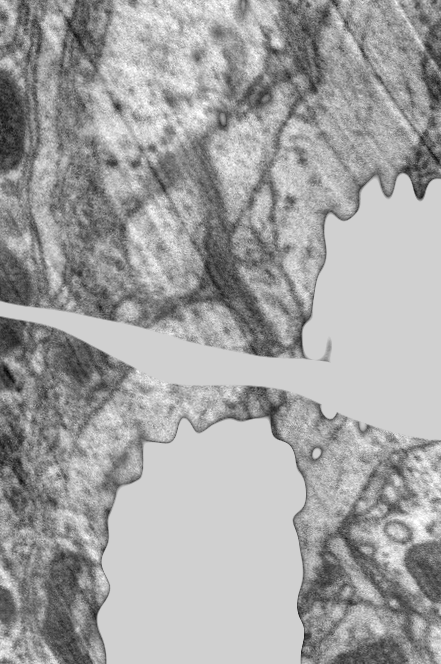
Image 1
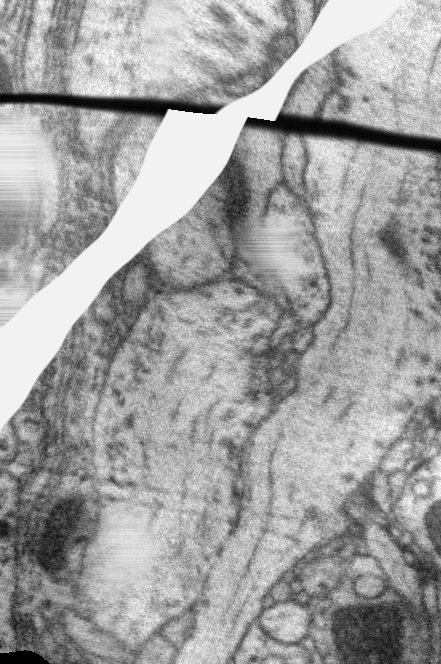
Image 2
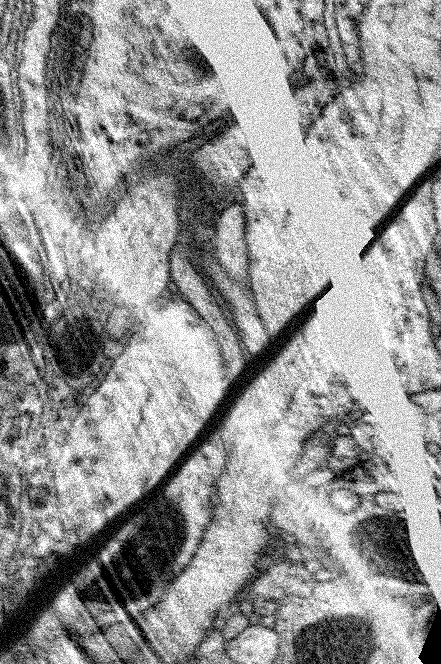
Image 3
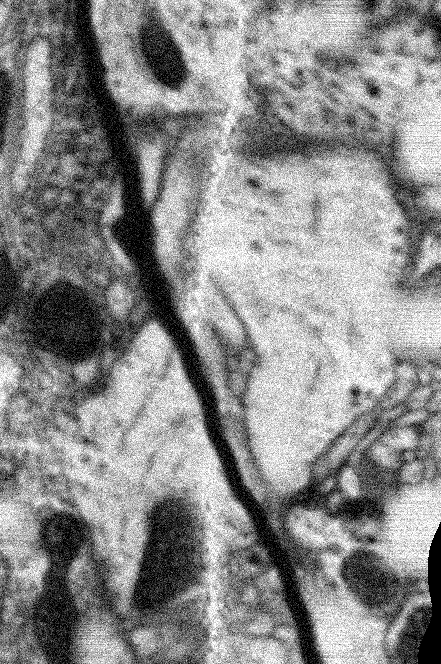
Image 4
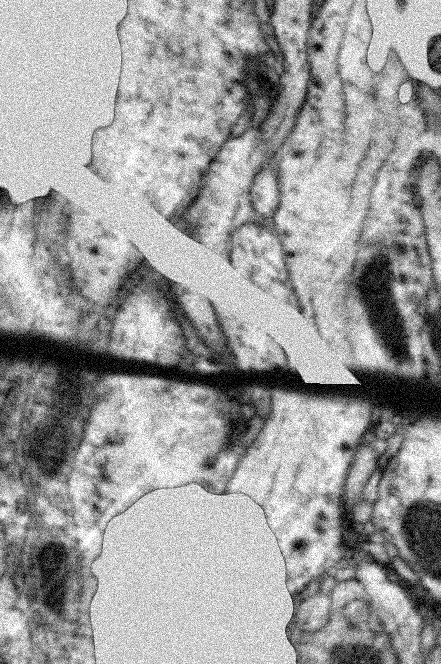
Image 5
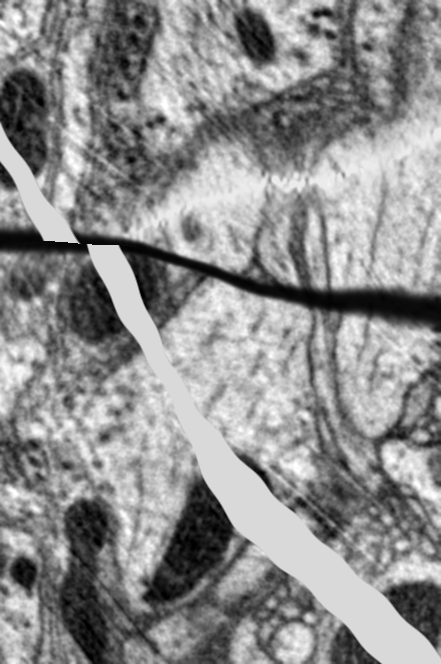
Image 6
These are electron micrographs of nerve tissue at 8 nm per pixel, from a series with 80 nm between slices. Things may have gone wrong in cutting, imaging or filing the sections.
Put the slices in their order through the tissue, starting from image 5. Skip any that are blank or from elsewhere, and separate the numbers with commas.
5, 2, 1, 3, 6, 4

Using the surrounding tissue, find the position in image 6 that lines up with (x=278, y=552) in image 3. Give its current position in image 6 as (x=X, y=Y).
(x=358, y=518)

